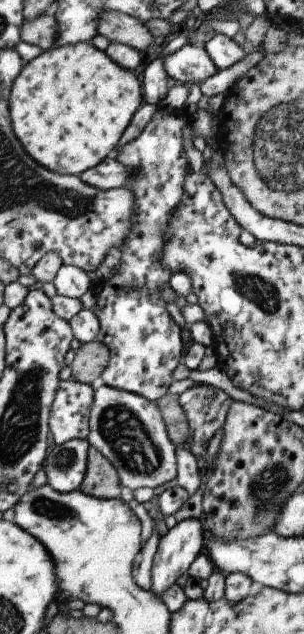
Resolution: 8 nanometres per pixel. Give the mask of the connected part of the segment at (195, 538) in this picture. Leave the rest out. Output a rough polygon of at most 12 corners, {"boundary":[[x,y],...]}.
{"boundary":[[203,521],[169,528],[153,558],[149,592],[161,595],[205,551]]}

